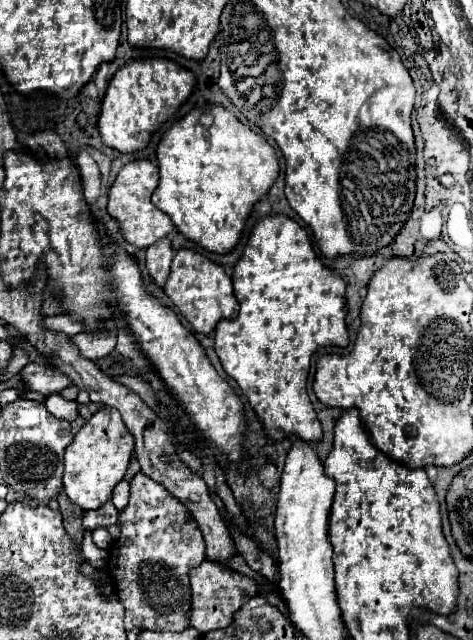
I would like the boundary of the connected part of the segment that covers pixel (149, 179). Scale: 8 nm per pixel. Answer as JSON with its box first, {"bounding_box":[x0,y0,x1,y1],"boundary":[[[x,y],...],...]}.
{"bounding_box":[108,160,174,248],"boundary":[[[134,160],[126,164],[110,188],[108,214],[118,222],[124,240],[134,244],[136,248],[148,248],[158,240],[162,240],[164,236],[168,236],[170,232],[174,232],[172,220],[164,212],[158,212],[158,208],[154,208],[150,200],[156,188],[158,188],[158,168],[150,160]]]}

